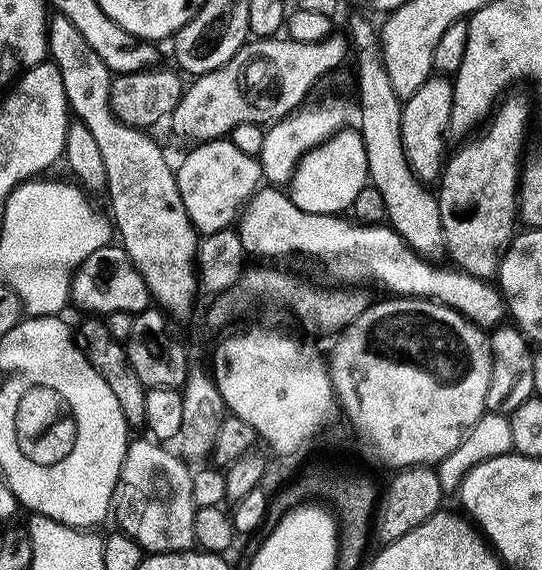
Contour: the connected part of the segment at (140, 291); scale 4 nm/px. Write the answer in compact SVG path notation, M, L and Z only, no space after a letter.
M112 244L93 252L85 264L77 267L71 280L71 302L87 310L91 316L108 316L107 314L131 314L138 316L152 305L153 299L141 272L129 260L122 245Z

